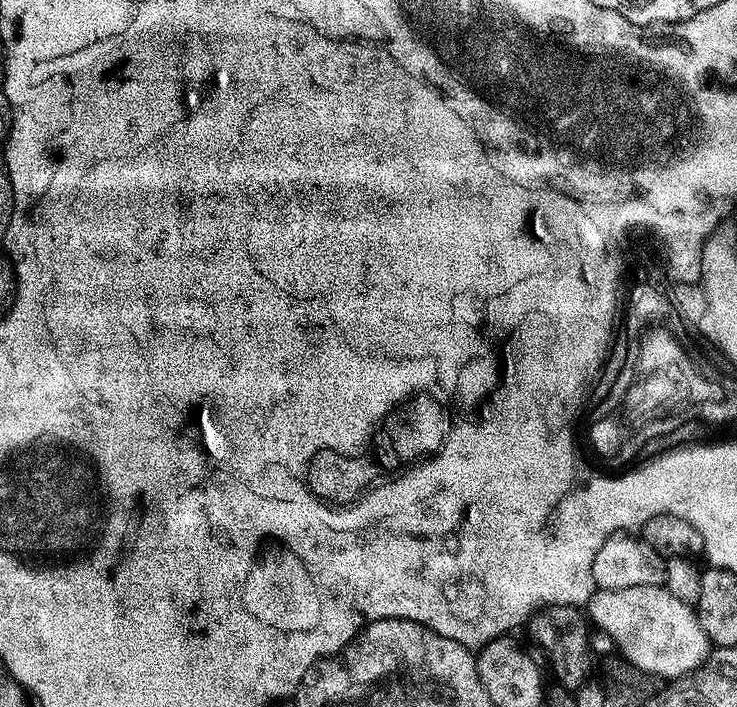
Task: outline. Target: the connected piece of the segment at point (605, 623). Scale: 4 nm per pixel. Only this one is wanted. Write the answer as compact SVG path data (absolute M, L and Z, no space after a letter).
M651 584L630 586L626 590L597 590L588 601L586 612L605 637L613 636L624 644L627 660L658 678L684 676L702 667L708 659L710 641L696 617L695 607L672 597L664 586Z

